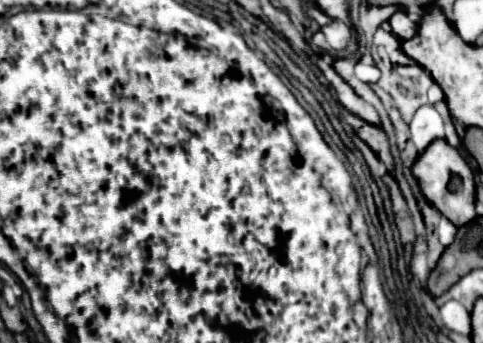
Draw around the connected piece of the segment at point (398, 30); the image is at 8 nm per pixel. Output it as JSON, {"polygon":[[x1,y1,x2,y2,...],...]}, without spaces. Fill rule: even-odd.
{"polygon":[[398,10,388,22,392,26,392,34,398,36,400,40,410,40,416,34,416,24,402,10]]}

